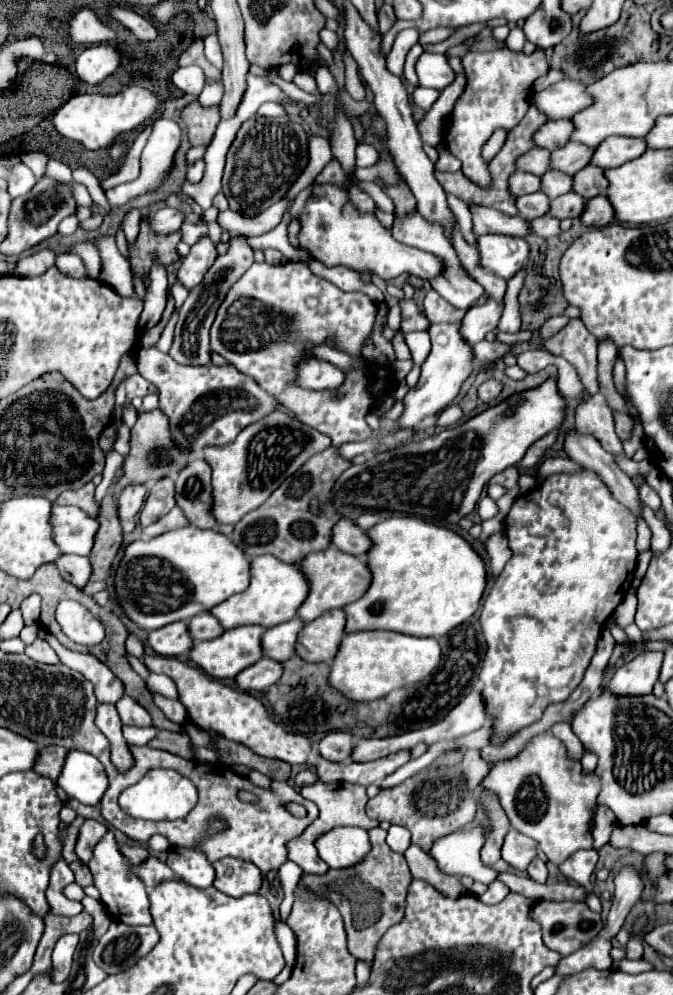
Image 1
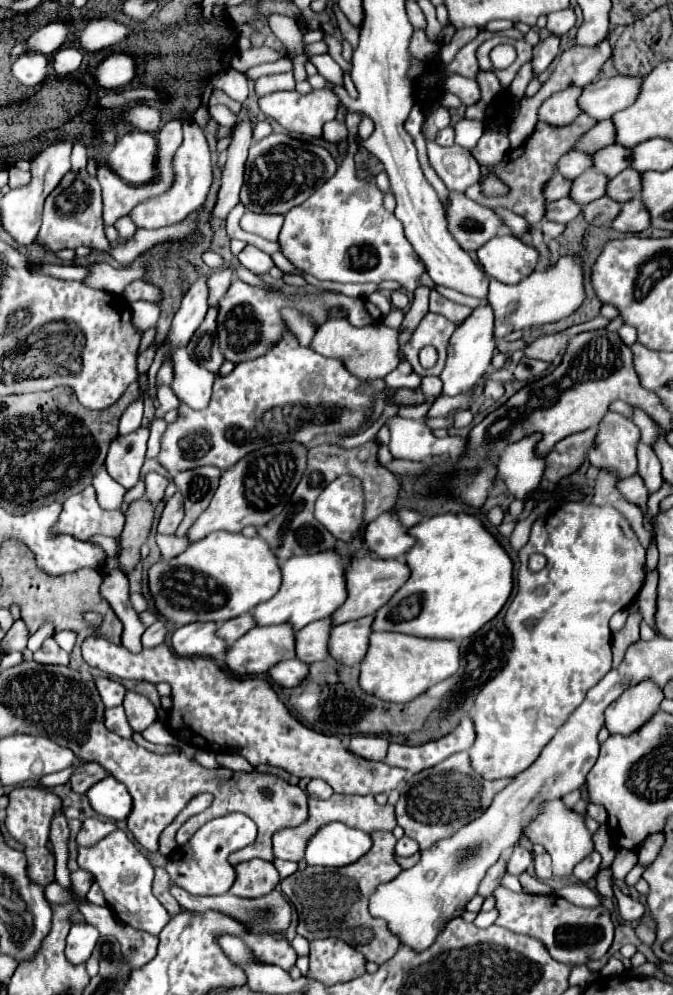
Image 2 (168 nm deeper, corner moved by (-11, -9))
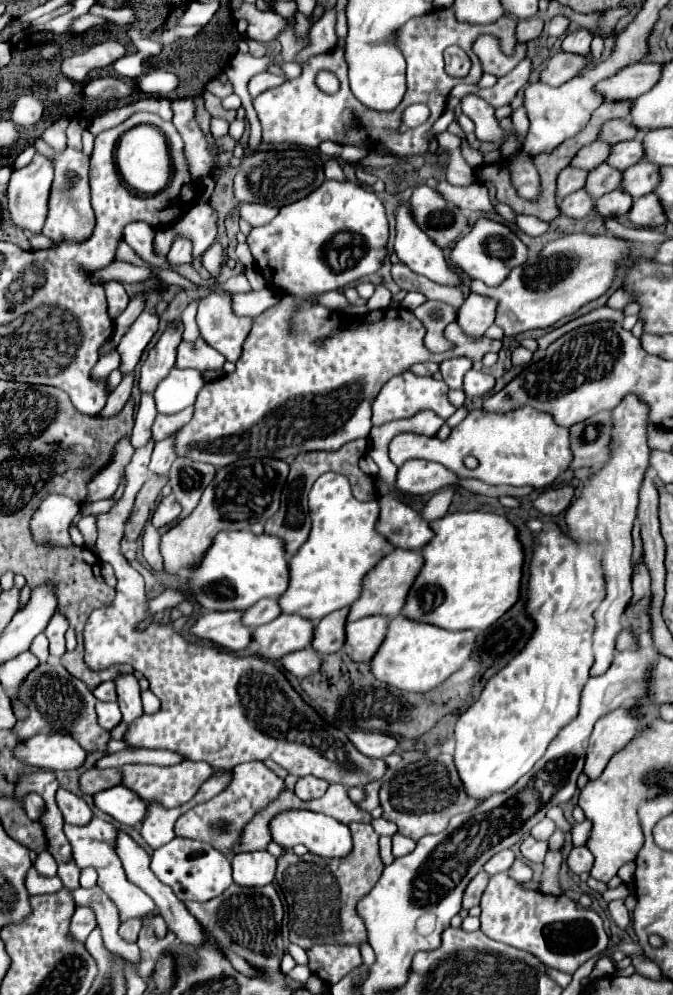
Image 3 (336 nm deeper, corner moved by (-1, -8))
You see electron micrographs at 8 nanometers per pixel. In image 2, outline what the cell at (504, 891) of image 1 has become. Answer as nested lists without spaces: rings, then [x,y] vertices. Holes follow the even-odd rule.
[[[494,908],[494,910],[490,910],[490,912],[478,912],[478,916],[476,916],[476,926],[480,926],[480,928],[488,928],[490,924],[494,924],[494,920],[498,918],[498,910]]]

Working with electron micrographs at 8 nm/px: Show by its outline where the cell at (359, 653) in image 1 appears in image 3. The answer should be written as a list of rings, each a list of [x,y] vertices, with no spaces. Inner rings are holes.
[[[404,615],[392,619],[392,629],[384,639],[382,649],[376,653],[376,659],[370,661],[372,673],[380,681],[408,691],[430,691],[454,675],[474,653],[476,633],[474,631],[448,631],[430,623],[414,621]]]

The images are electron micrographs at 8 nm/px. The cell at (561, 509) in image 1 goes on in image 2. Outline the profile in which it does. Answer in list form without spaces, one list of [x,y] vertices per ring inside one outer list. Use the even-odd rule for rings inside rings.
[[[566,502],[562,504],[560,508],[556,510],[550,510],[546,514],[542,514],[540,518],[536,518],[536,522],[532,524],[532,534],[530,534],[530,540],[526,542],[526,546],[518,552],[518,558],[520,558],[520,568],[518,568],[518,592],[516,596],[512,598],[512,604],[508,604],[508,610],[506,610],[506,618],[504,618],[504,624],[506,628],[510,630],[512,634],[512,650],[510,650],[510,658],[504,666],[504,670],[492,678],[488,682],[488,686],[484,686],[476,698],[476,704],[470,712],[472,720],[474,720],[474,726],[476,726],[476,742],[474,746],[470,748],[470,762],[474,766],[474,770],[482,776],[482,778],[490,778],[490,780],[496,780],[496,778],[506,778],[506,776],[516,776],[520,772],[524,772],[542,752],[542,748],[546,746],[546,742],[550,742],[550,738],[556,734],[556,730],[562,726],[562,722],[566,722],[566,718],[584,702],[586,698],[586,692],[596,686],[600,682],[600,678],[610,670],[612,666],[612,650],[610,650],[610,638],[612,638],[612,632],[608,628],[608,622],[610,618],[620,612],[620,610],[626,610],[628,606],[632,606],[632,602],[636,600],[642,584],[644,584],[644,578],[646,578],[646,572],[644,572],[644,564],[646,564],[646,550],[640,546],[638,542],[638,536],[634,534],[630,522],[616,510],[612,508],[610,504],[606,506],[594,506],[592,502]],[[534,552],[540,552],[546,556],[546,568],[540,570],[540,572],[530,572],[528,570],[528,556],[534,554]]]

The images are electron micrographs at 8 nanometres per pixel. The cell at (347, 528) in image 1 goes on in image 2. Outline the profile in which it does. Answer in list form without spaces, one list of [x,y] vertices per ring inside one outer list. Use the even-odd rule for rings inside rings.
[[[386,512],[370,522],[364,540],[366,550],[378,558],[404,558],[414,544],[414,538],[406,534],[406,528],[398,522],[394,512]]]

